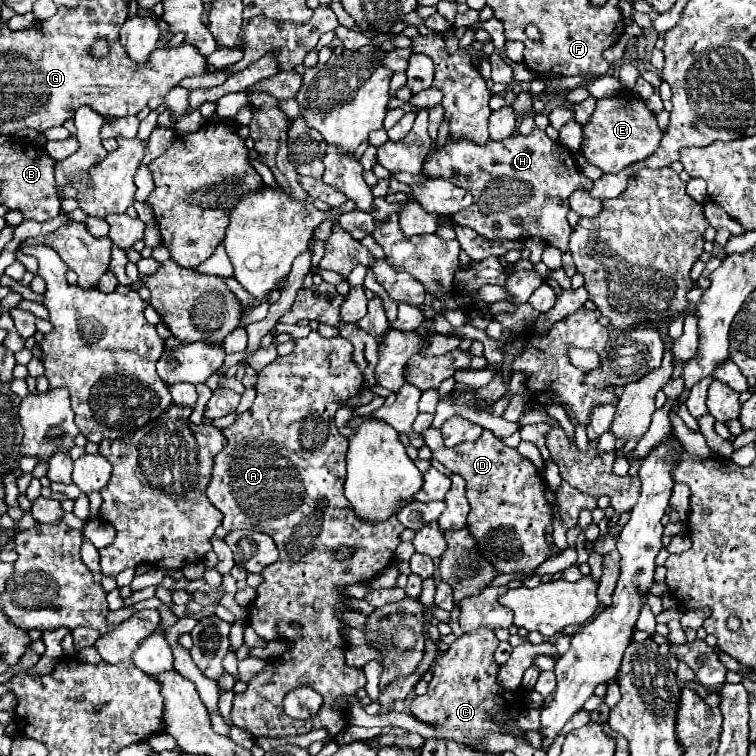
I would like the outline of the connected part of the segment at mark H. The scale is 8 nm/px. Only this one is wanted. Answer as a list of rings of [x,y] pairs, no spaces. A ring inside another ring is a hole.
[[[533,129],[529,135],[513,133],[503,141],[489,139],[485,145],[477,145],[475,141],[445,141],[443,147],[435,149],[435,153],[429,153],[429,157],[423,163],[423,173],[427,177],[443,177],[453,185],[467,189],[473,195],[473,205],[453,215],[453,221],[457,225],[471,227],[479,235],[495,241],[497,239],[525,241],[529,237],[541,237],[547,245],[557,247],[563,253],[563,269],[567,277],[575,275],[575,265],[573,259],[569,257],[569,247],[567,247],[569,235],[573,231],[571,225],[567,223],[569,195],[577,189],[591,189],[593,181],[581,175],[571,153],[561,143],[551,141],[545,135],[545,131]]]

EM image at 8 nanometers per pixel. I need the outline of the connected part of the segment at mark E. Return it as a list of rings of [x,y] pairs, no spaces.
[[[613,95],[597,99],[593,117],[583,125],[581,153],[587,163],[599,167],[603,173],[619,173],[623,167],[647,159],[661,141],[661,129],[655,115],[647,109],[645,101],[633,95]]]

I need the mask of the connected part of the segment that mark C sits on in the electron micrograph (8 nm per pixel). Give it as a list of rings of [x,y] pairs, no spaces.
[[[477,629],[477,633],[459,637],[435,659],[429,691],[423,697],[415,697],[409,711],[415,719],[433,725],[437,729],[437,739],[451,739],[483,753],[487,753],[479,743],[483,733],[511,733],[513,737],[525,739],[525,731],[517,727],[517,717],[525,709],[525,691],[507,691],[497,683],[499,665],[493,659],[497,643],[493,631]]]

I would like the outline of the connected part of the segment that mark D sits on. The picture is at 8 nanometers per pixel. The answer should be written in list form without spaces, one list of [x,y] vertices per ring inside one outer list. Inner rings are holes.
[[[435,427],[425,429],[421,437],[435,459],[465,479],[467,501],[471,505],[467,525],[477,539],[483,557],[487,557],[499,573],[535,573],[535,569],[553,555],[553,549],[549,551],[543,537],[545,527],[551,523],[551,509],[543,499],[545,483],[533,463],[487,429],[477,441],[461,443],[453,449],[443,445],[441,431]]]

